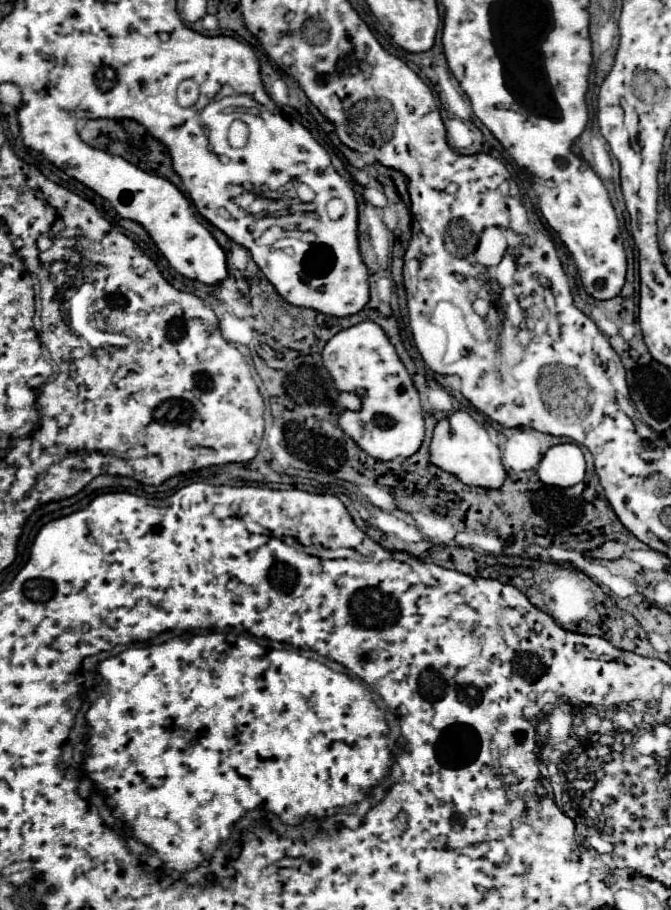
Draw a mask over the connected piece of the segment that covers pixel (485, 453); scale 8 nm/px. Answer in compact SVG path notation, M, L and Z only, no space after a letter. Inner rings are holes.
M456 411L450 417L438 421L438 425L434 427L434 437L432 437L432 445L430 445L432 463L438 465L440 469L452 473L466 485L500 489L506 479L506 465L504 465L506 441L508 441L508 437L492 426L486 430L466 411ZM456 469L460 469L460 473L456 473Z

